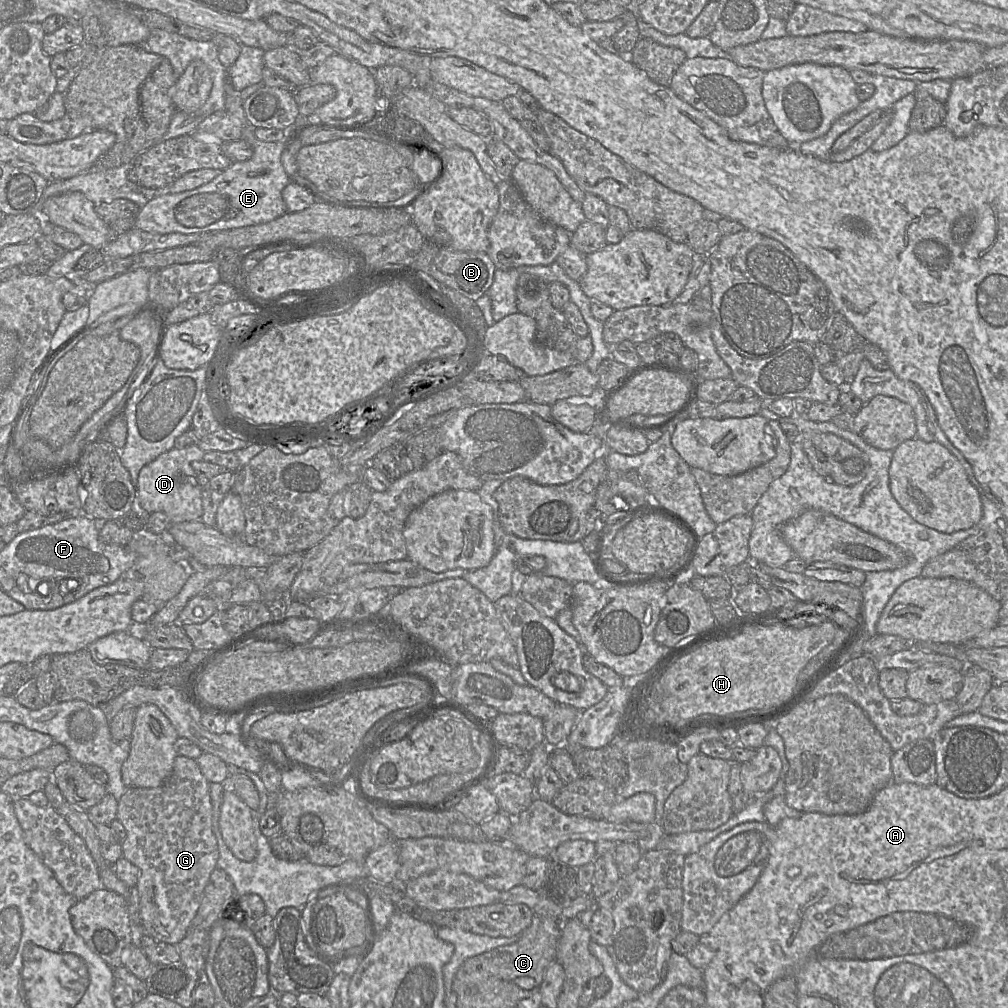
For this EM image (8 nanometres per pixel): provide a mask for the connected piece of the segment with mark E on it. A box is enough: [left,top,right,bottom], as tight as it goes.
[135,81,291,234]

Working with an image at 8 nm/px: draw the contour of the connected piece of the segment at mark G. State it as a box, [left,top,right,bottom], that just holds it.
[117,755,219,946]

